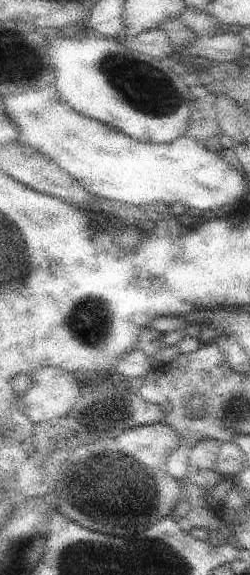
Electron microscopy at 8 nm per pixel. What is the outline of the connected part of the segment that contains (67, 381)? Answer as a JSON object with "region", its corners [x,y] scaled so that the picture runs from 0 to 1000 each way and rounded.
{"region":[[[176,638],[176,642],[116,654],[128,670],[96,687],[96,704],[104,704],[104,722],[128,729],[136,737],[264,725],[336,680],[320,664],[332,654],[304,659],[292,649],[240,642],[240,638]]]}

